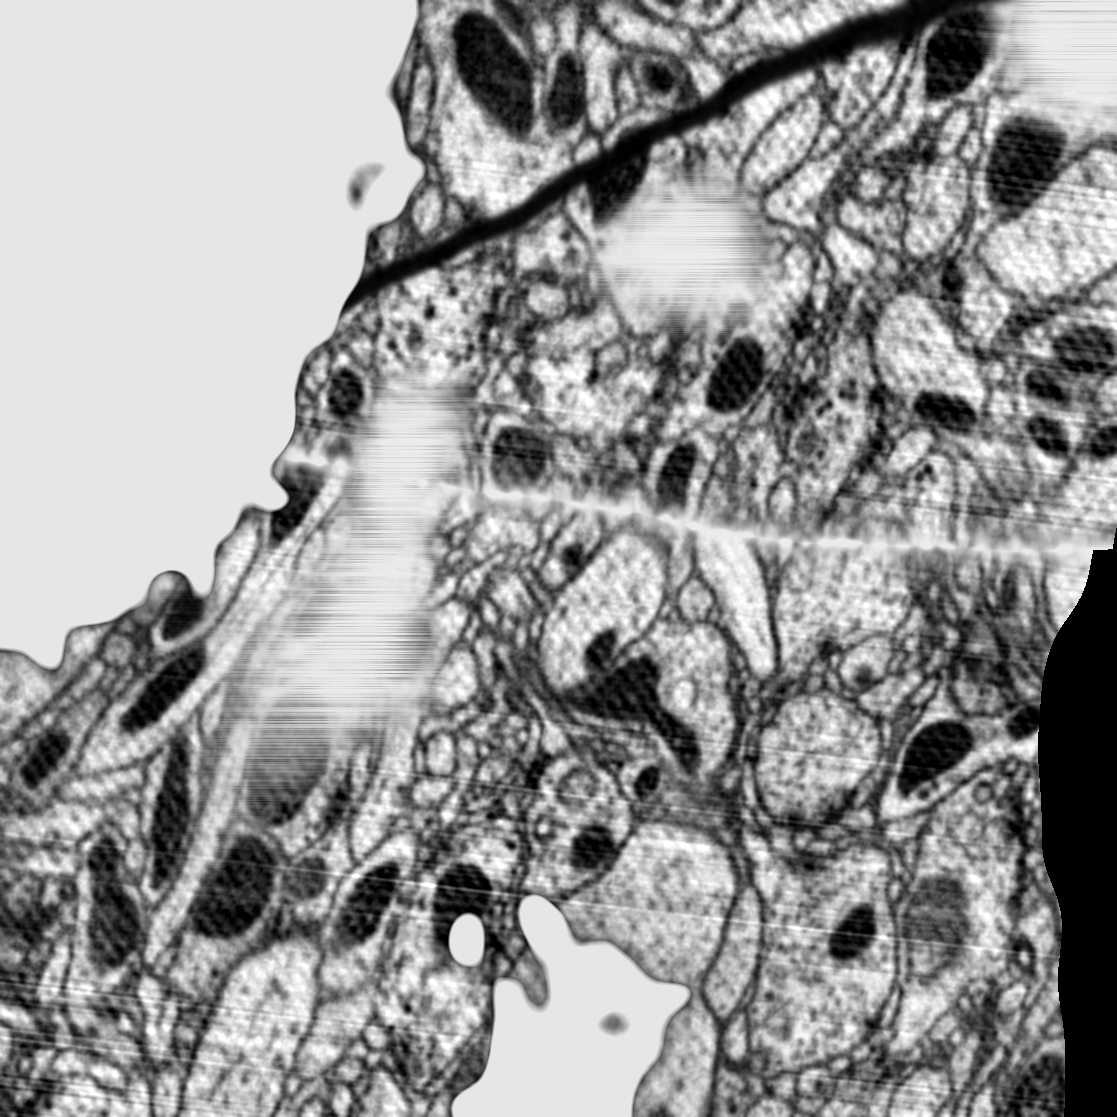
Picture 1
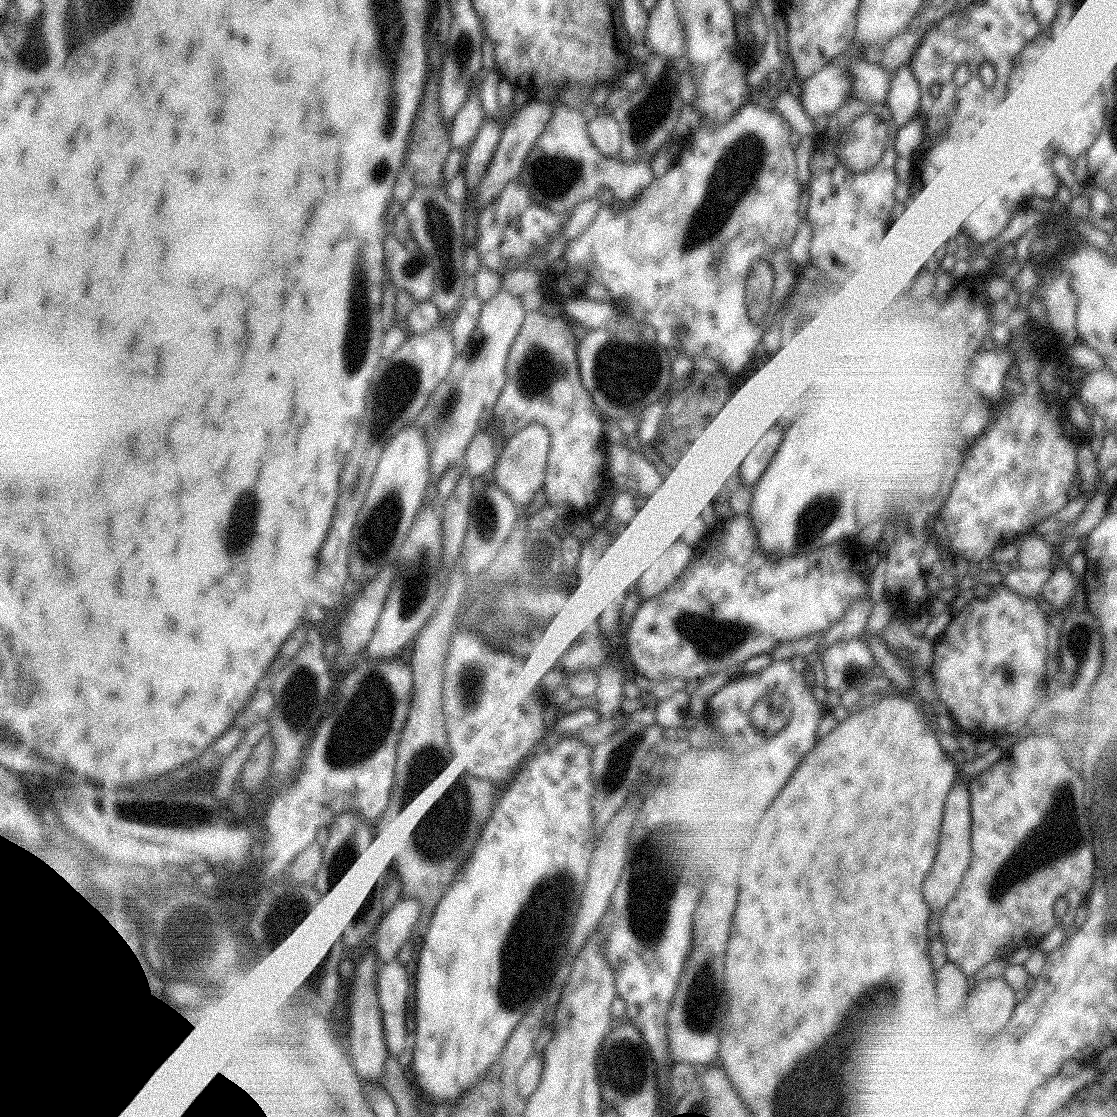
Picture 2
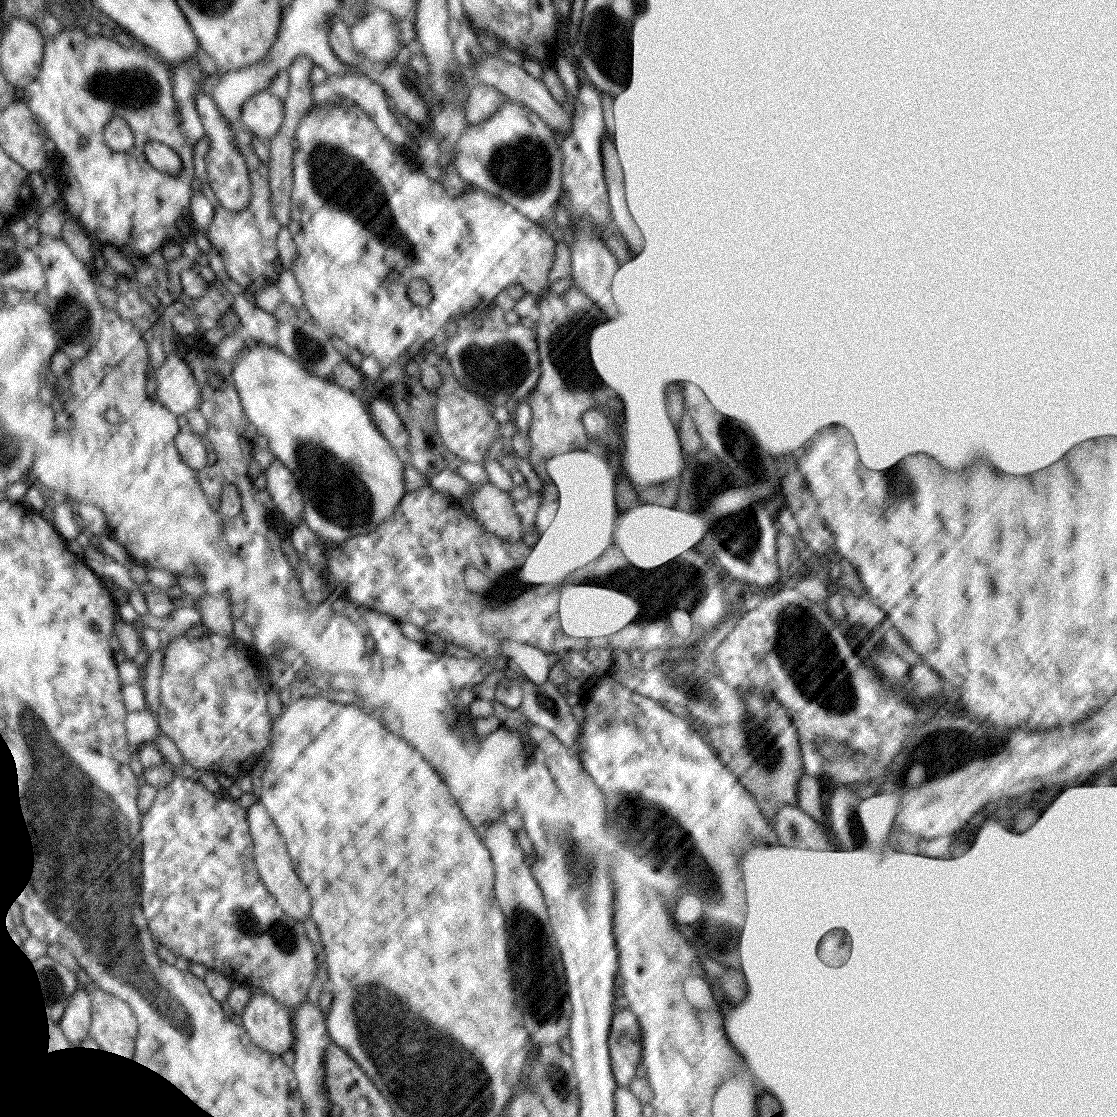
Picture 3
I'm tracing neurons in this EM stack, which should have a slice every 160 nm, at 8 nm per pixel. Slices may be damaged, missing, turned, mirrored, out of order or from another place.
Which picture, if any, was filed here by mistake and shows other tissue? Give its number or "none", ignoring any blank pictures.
none

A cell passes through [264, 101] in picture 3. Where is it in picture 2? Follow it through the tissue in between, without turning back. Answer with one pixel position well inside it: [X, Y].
[831, 86]

